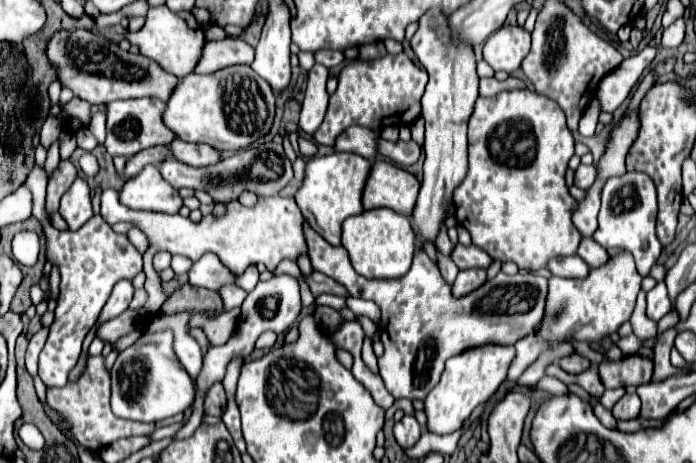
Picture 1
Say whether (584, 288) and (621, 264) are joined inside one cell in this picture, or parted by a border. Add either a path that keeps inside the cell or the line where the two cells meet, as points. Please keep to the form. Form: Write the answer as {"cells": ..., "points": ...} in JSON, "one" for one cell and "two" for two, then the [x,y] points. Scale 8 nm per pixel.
{"cells":"one","points":[[602,273]]}

